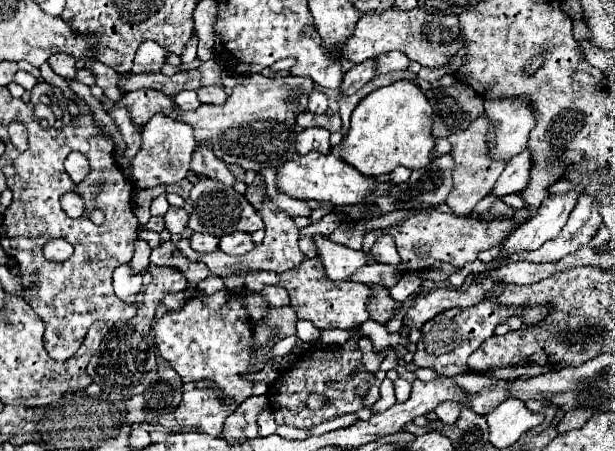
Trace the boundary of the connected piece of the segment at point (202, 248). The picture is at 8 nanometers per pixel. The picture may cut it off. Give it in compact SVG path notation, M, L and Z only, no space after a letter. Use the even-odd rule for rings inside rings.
M192 234L190 236L190 248L194 248L200 254L216 252L218 250L218 238L214 238L210 234Z

